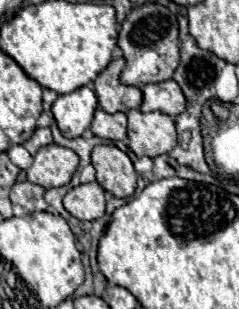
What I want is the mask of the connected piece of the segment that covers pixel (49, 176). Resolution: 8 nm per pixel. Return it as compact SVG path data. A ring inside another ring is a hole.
M52 143L48 147L40 147L40 151L34 155L34 163L28 169L28 181L46 189L62 187L70 183L76 167L78 155L68 147Z

